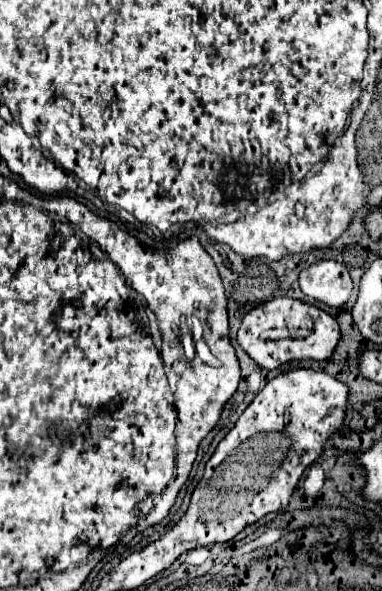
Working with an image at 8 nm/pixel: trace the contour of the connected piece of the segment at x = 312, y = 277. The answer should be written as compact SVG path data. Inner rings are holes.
M318 261L300 273L300 289L322 305L344 305L352 291L350 273L342 263Z

